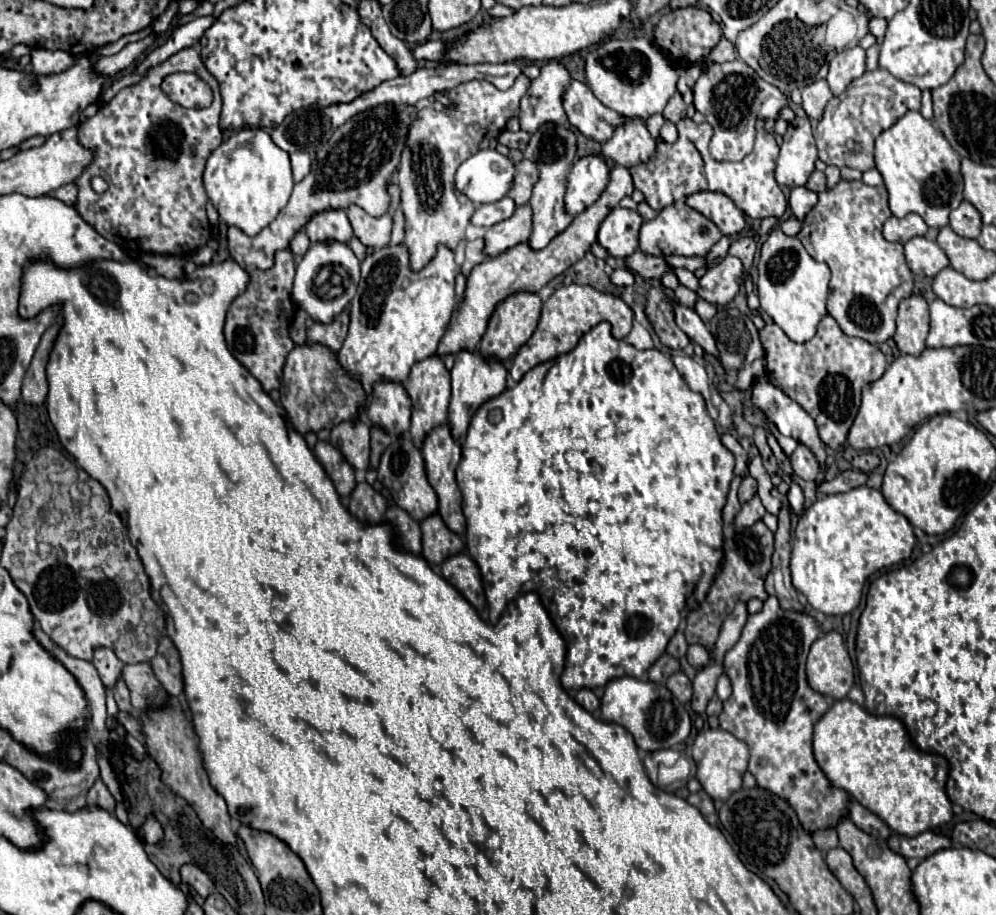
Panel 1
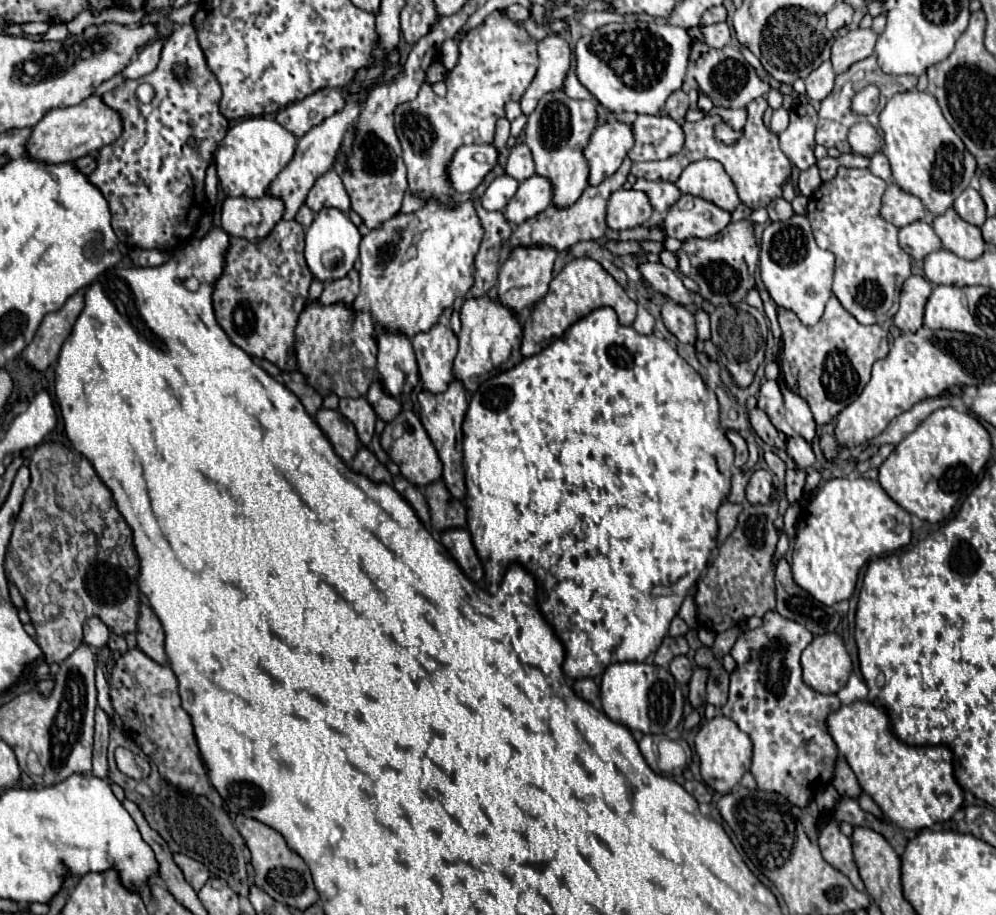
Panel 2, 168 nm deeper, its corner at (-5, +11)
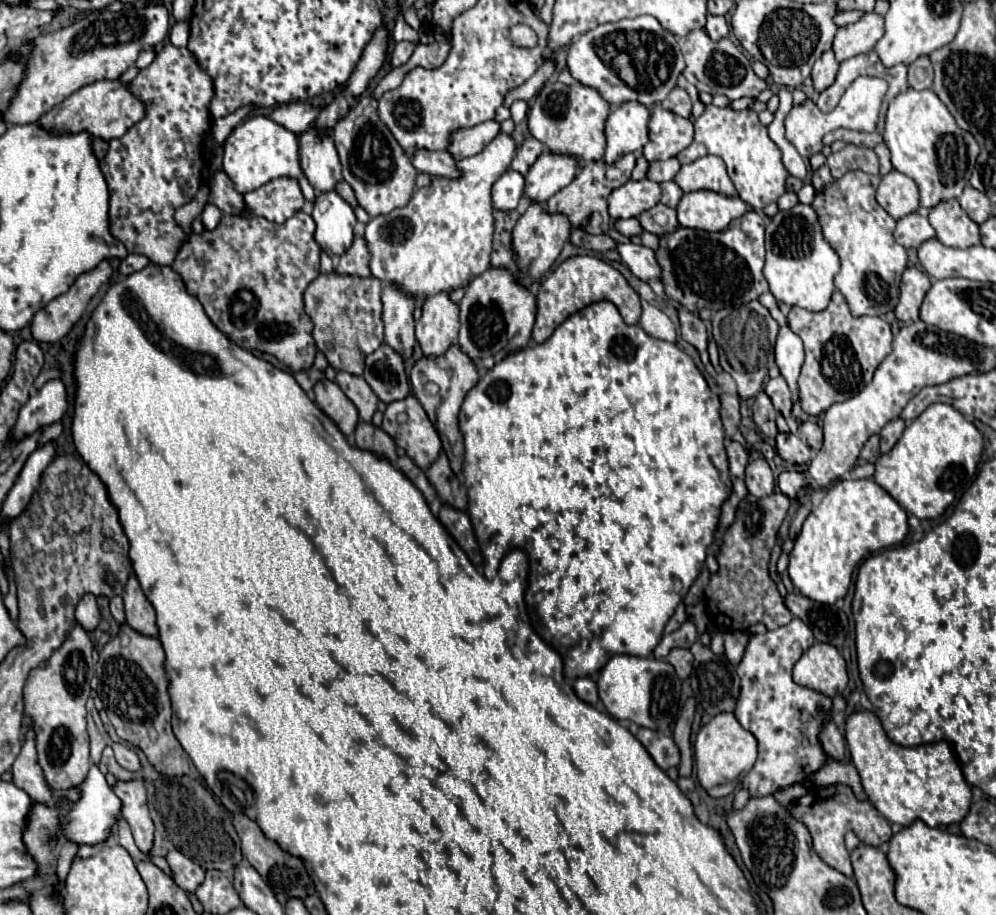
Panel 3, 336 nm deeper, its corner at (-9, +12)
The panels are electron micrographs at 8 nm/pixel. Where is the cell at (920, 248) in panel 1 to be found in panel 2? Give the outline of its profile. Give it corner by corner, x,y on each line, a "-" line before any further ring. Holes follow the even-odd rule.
913,221
905,227
901,227
899,245
907,255
911,255
915,259
923,259
923,257
927,257
927,253
941,249
939,237
935,235
933,227
927,225
925,221

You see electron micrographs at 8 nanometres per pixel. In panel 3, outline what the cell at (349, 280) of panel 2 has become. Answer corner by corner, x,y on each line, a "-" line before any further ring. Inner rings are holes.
355,238
353,246
339,258
335,272
339,272
341,276
369,276
369,252
363,238

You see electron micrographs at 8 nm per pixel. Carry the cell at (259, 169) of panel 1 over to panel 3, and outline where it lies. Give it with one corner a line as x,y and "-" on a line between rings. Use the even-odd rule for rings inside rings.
251,116
235,126
223,148
223,170
231,178
235,190
241,194
253,192
273,178
293,176
299,180
305,200
315,202
315,190
311,188
299,166
299,138
267,116

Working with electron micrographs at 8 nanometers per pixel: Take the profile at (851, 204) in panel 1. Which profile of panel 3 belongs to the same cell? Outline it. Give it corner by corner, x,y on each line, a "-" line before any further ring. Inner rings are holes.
859,170
847,172
831,186
815,194
813,208
825,240
841,258
841,270
835,276
837,290
845,296
853,316
885,316
899,302
899,284
895,272
905,272
907,252
895,242
895,220
877,204
875,192
881,176

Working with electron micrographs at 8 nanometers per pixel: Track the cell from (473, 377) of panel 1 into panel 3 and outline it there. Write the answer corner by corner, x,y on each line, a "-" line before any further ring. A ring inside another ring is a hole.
487,268
465,290
461,300
461,330
459,346
479,370
489,370
495,364
495,356
509,356
519,348
525,348
531,340
535,324
535,296
515,282
513,274
501,268

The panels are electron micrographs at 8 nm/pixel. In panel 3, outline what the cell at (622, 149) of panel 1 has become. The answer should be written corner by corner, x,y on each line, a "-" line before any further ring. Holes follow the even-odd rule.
661,106
651,108
651,120
647,124
647,130
649,142
641,150
641,156
647,162
677,156
693,140
693,122
689,118
675,116

